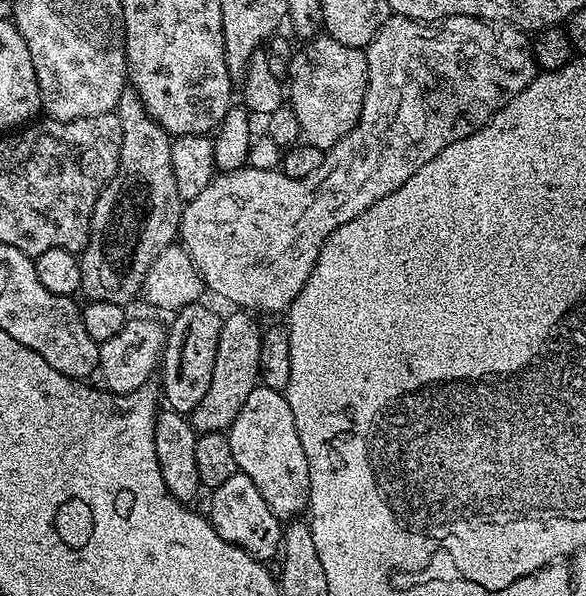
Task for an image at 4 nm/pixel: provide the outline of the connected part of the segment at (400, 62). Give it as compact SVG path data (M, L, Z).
M401 16L387 18L386 23L380 28L380 32L376 32L376 36L371 40L369 46L365 47L366 59L368 60L368 84L364 92L364 104L358 122L351 128L349 134L345 134L331 150L323 153L320 168L316 168L316 172L312 172L312 176L304 176L303 178L284 176L281 169L278 168L274 168L274 170L243 168L218 172L208 184L208 188L204 188L204 192L200 192L200 196L196 196L183 205L182 223L178 226L180 242L190 253L190 259L193 260L195 268L200 272L205 289L209 293L211 290L212 293L219 294L224 301L231 302L231 307L241 308L247 312L267 310L270 314L278 314L281 310L282 313L289 311L296 296L300 296L300 288L304 288L304 284L320 256L320 248L326 243L328 236L332 236L332 232L336 232L336 228L340 228L344 224L348 224L348 220L360 216L369 206L376 204L376 200L396 192L396 188L400 188L400 184L404 184L404 180L408 180L408 176L412 176L417 170L424 168L424 164L428 164L428 160L432 160L432 156L436 156L441 150L448 148L448 144L456 144L456 140L464 140L464 136L472 136L472 132L479 130L497 110L504 108L504 104L508 104L508 100L512 100L520 92L524 92L524 88L528 88L528 84L532 84L539 69L534 63L534 53L530 43L531 39L514 26L483 22L480 18L456 16L455 18L443 18L433 24L415 22L413 18Z

